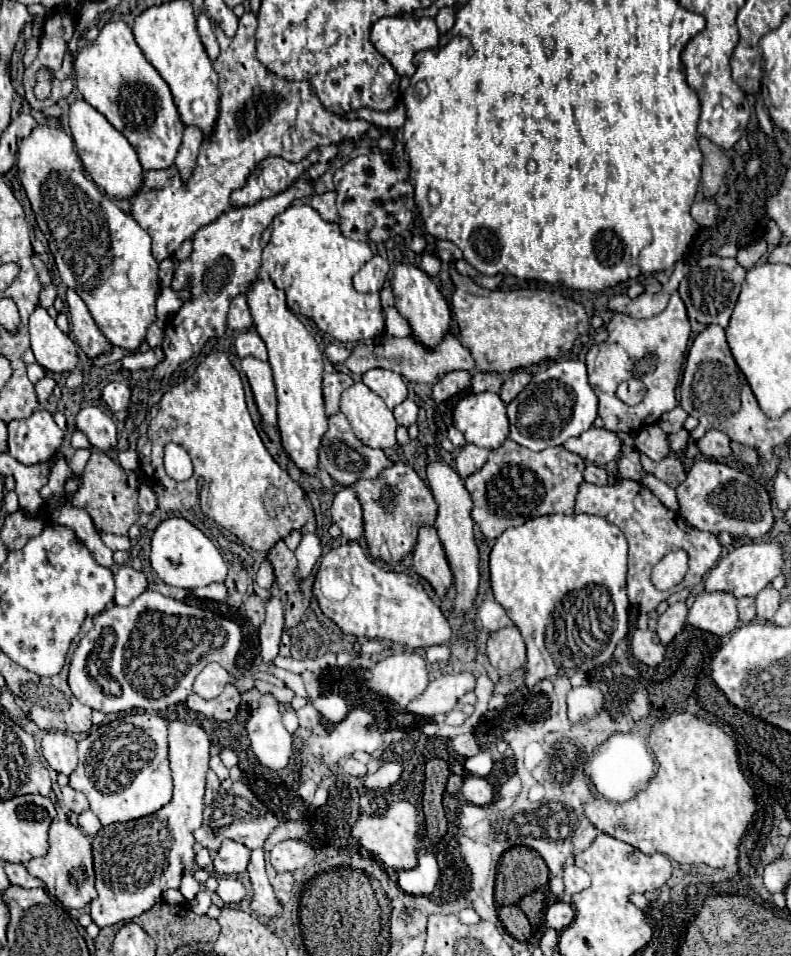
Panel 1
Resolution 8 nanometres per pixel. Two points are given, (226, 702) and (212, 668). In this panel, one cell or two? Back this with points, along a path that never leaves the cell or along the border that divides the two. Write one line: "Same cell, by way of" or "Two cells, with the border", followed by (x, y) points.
Two cells, with the border (194, 694), (197, 694), (199, 695), (199, 697), (202, 697), (206, 700), (216, 699), (223, 692), (223, 689), (230, 683)

